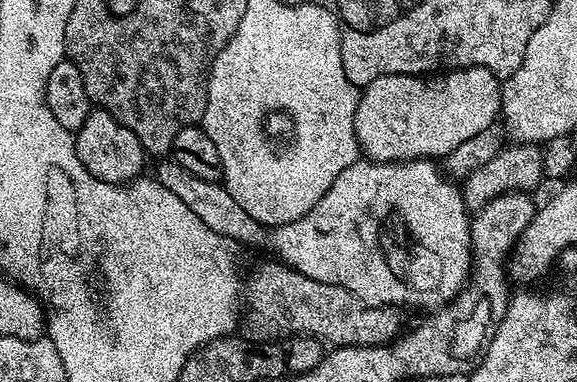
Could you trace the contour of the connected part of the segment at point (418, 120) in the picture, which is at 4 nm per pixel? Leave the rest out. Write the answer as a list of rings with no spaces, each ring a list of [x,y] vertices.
[[[485,67],[474,69],[456,69],[444,72],[442,75],[385,75],[373,79],[359,94],[359,106],[355,112],[355,134],[359,140],[360,150],[373,161],[414,161],[416,159],[443,159],[453,151],[453,147],[461,147],[465,139],[473,139],[477,131],[485,131],[485,127],[496,124],[501,113],[501,81]]]

